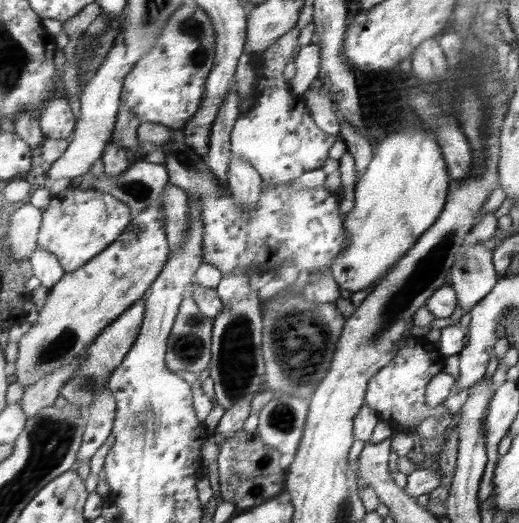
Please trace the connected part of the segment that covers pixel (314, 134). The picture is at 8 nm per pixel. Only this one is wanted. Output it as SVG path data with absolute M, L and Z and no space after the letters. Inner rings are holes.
M295 26L279 37L262 55L258 55L256 67L253 106L244 114L240 114L231 131L231 153L239 155L250 162L258 171L263 183L283 183L300 177L305 171L318 169L329 158L329 150L337 140L336 135L328 135L320 129L312 119L311 111L306 107L305 98L292 95L289 80L284 77L285 65L295 60L294 53L300 31Z

